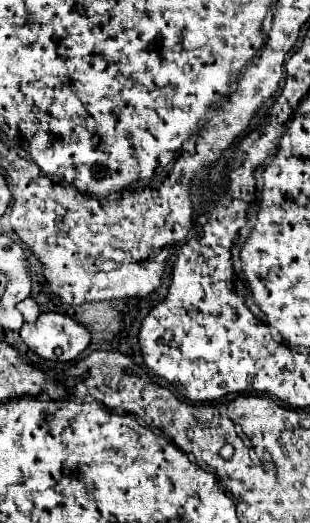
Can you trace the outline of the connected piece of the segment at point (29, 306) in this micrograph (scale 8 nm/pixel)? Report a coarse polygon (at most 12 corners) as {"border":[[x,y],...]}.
{"border":[[33,298],[19,302],[19,312],[25,322],[35,322],[39,306]]}

